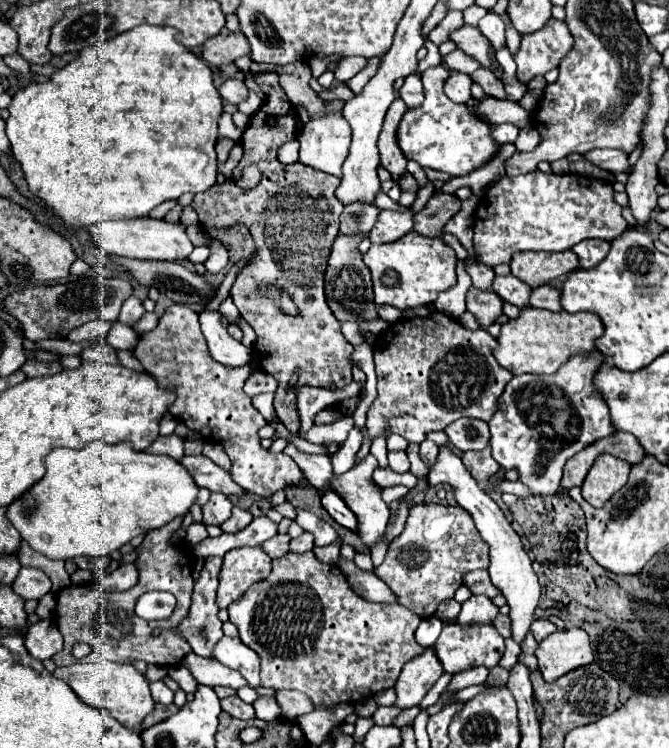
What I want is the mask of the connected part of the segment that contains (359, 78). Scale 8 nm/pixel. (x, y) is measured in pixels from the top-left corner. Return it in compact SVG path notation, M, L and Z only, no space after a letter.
M370 58L370 60L368 60L368 66L366 66L364 70L360 70L354 78L350 78L350 80L346 82L346 86L348 86L354 94L362 92L362 88L366 86L366 82L374 76L374 72L378 70L378 60L380 60L380 58Z

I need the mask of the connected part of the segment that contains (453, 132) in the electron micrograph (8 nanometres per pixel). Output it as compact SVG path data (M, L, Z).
M442 64L422 72L426 98L420 108L408 110L402 118L398 128L398 146L408 160L414 160L424 168L440 170L450 176L466 176L490 162L498 154L500 144L492 138L494 124L480 120L466 108L466 104L456 104L444 94L446 78L448 70Z

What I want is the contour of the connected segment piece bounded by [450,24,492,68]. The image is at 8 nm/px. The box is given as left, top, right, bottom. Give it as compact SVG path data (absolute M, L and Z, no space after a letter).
M464 24L460 30L450 34L450 40L454 40L456 46L460 50L464 50L466 54L480 60L484 68L492 68L492 62L488 56L488 40L482 36L482 32L478 28Z

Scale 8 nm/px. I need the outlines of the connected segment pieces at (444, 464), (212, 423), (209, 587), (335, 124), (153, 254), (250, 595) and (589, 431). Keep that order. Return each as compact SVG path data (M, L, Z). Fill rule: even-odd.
M440 446L438 460L430 468L426 482L428 482L428 488L438 486L438 484L450 486L456 494L458 506L462 506L464 510L470 512L480 536L490 544L490 568L488 568L490 580L506 596L506 602L510 606L510 618L512 618L512 638L516 642L520 642L534 620L534 610L536 610L538 600L540 600L540 584L538 584L538 578L532 570L532 562L522 548L520 536L514 532L514 528L510 526L510 522L506 520L506 516L498 508L498 504L476 484L476 480L464 468L462 460L450 450L450 446Z
M186 304L170 306L154 330L138 334L138 342L132 352L144 370L156 376L162 386L170 384L176 388L178 398L172 404L170 414L190 430L200 432L208 442L224 446L232 460L230 474L244 490L262 498L270 498L276 490L284 490L288 484L306 480L290 456L282 452L270 454L260 446L258 430L266 424L266 420L258 414L258 410L254 410L250 396L242 392L246 378L252 376L254 370L250 364L230 368L216 362L206 348L206 338L202 336L198 314L192 308Z
M210 558L204 564L204 570L200 572L200 578L194 584L194 594L192 594L192 606L190 612L186 616L186 620L182 620L176 630L178 634L182 634L188 644L192 646L192 650L202 656L202 658L212 658L214 646L218 644L218 640L222 640L224 632L222 632L222 622L218 618L218 606L216 606L216 588L218 588L218 572L222 568L222 558Z
M320 116L320 118L310 120L298 134L298 142L300 142L300 162L302 164L312 166L332 176L342 176L342 164L350 148L350 126L342 116Z
M134 218L134 220L116 220L116 222L98 222L90 228L92 242L104 254L116 254L136 260L184 260L194 250L186 228L182 224L170 224L166 220L154 218Z
M290 552L290 554L282 556L282 558L272 560L272 572L270 572L270 576L268 576L266 580L254 584L254 588L248 588L248 592L246 592L246 596L242 596L242 600L230 604L228 614L230 614L230 622L236 624L236 628L238 628L238 632L240 632L240 640L244 640L244 642L262 658L262 674L260 674L260 676L262 676L262 686L274 688L274 690L278 690L278 688L300 690L300 692L304 692L304 694L312 700L314 710L330 710L330 708L334 708L334 706L340 704L340 702L356 704L356 702L362 700L362 698L368 698L368 696L372 696L372 694L376 694L376 692L380 692L380 690L392 688L392 686L396 684L400 672L402 672L402 666L404 666L408 660L412 660L414 656L418 656L418 654L424 652L424 648L414 640L414 632L416 632L416 628L418 628L418 624L420 624L420 618L418 618L414 612L410 612L410 610L404 608L404 606L372 604L372 602L362 600L362 598L350 588L346 576L342 574L342 570L340 570L336 564L324 564L324 562L320 562L312 552L304 552L304 554L294 554L294 552Z
M596 350L596 352L594 352L594 354L590 354L590 356L574 356L574 358L572 358L570 362L566 362L566 366L562 366L562 368L560 368L560 372L558 372L558 374L554 374L554 376L536 376L536 374L520 374L520 376L514 376L514 378L512 378L512 380L508 382L508 386L506 386L504 394L500 396L500 400L498 400L498 402L500 402L500 404L498 404L498 412L496 412L496 414L492 416L492 420L488 422L488 426L490 426L490 436L492 436L492 438L490 438L490 446L492 446L492 456L494 456L494 460L496 460L498 464L502 464L502 468L506 468L506 470L508 470L508 468L516 468L516 470L518 470L518 480L520 480L520 482L522 482L522 484L524 484L524 486L526 486L526 488L530 490L530 494L532 494L532 496L548 496L548 494L556 494L556 492L560 490L560 478L562 478L562 468L564 468L566 460L568 460L568 458L572 458L572 456L574 456L576 452L580 452L582 448L586 448L588 444L592 444L592 442L596 442L596 440L600 440L600 438L606 438L606 436L610 436L610 434L614 432L614 428L612 428L612 424L610 424L610 414L608 414L608 408L606 408L606 402L604 402L602 398L594 396L594 392L590 392L590 372L594 372L594 364L600 364L602 360L604 360L604 358L602 358L602 354L600 354L600 352ZM546 424L556 424L556 426L554 426L554 434L556 434L556 436L554 436L554 434L552 434L552 436L546 436L548 432L544 432L544 430L548 430L548 428L550 428L550 426L546 426ZM544 436L546 436L546 438L550 440L550 446L542 446L542 438L544 438ZM552 444L554 444L554 446L564 446L564 448L558 448L556 452L552 452Z

